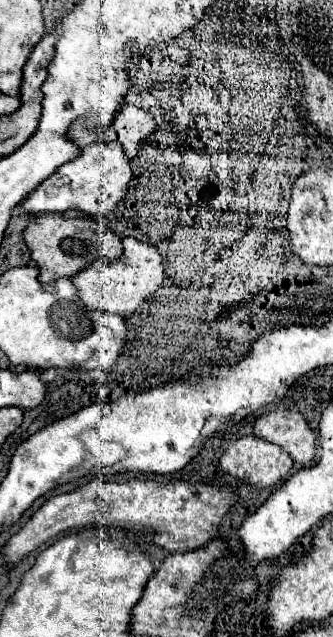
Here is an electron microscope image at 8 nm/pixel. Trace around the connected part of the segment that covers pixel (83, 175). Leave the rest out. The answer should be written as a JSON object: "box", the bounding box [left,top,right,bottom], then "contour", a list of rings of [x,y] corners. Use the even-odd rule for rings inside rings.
{"box":[18,142,132,216],"contour":[[[96,142],[80,150],[78,158],[62,164],[46,182],[38,184],[18,208],[24,214],[42,214],[42,212],[66,212],[80,210],[92,216],[102,216],[114,212],[116,204],[126,196],[128,182],[132,178],[132,170],[128,158],[122,152],[118,142]]]}

